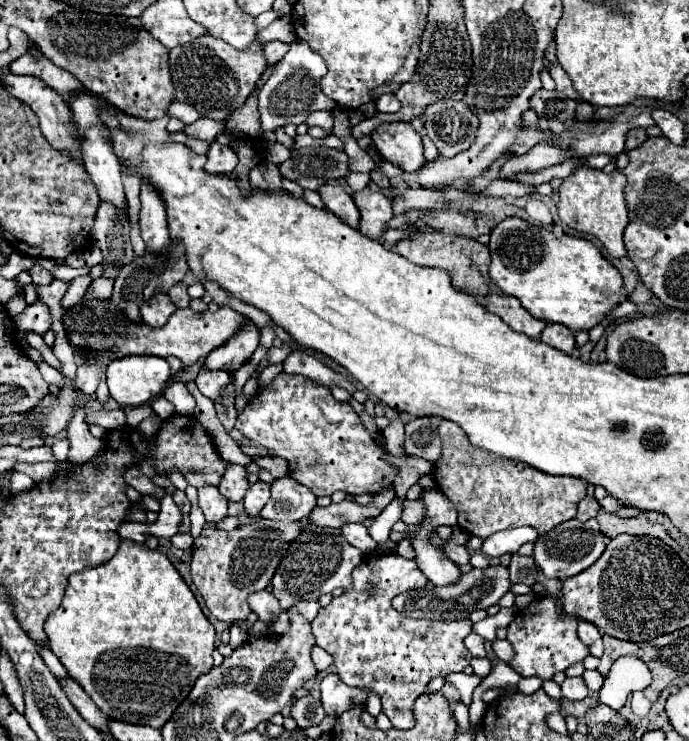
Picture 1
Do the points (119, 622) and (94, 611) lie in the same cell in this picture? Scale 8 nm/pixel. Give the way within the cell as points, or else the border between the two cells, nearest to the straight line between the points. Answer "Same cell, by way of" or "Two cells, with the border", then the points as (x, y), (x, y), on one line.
Same cell, by way of (107, 615)

